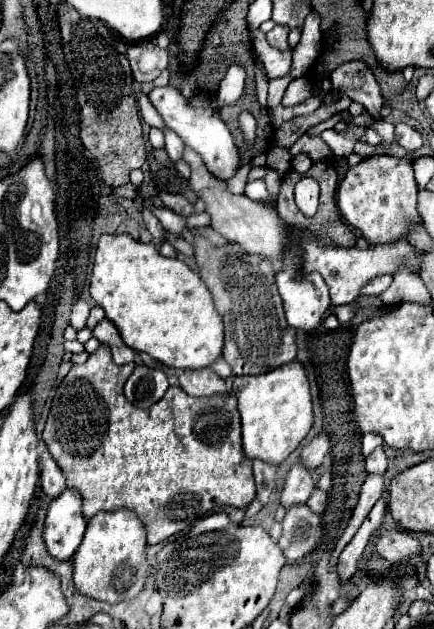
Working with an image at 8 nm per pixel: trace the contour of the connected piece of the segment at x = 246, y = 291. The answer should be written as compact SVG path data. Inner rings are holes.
M202 235L194 237L194 259L202 281L214 295L216 309L224 317L224 359L236 375L262 375L296 359L296 329L286 323L276 275L270 263L244 253L244 249L236 243L216 247Z

